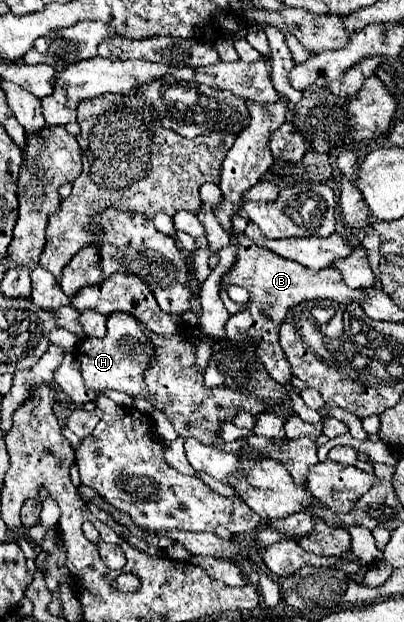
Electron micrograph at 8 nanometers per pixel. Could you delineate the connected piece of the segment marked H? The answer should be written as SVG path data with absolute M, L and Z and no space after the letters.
M115 312L107 318L107 336L103 340L85 340L77 346L77 360L81 362L81 372L85 386L103 392L103 390L119 390L129 396L149 398L147 386L143 382L143 372L149 366L153 356L153 346L147 336L139 330L139 322L131 314Z

